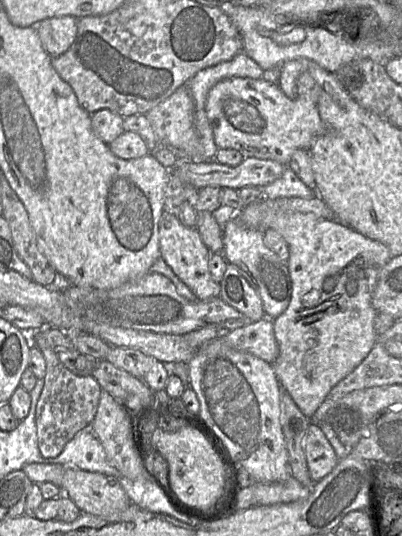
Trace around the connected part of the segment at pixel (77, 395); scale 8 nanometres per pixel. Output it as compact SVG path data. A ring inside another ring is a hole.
M42 330L27 334L30 335L32 345L40 349L46 362L44 386L35 413L37 444L43 457L56 457L79 431L91 425L98 408L102 388L92 375L79 376L67 369L59 360L56 347L48 345Z

